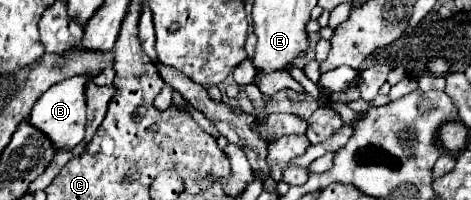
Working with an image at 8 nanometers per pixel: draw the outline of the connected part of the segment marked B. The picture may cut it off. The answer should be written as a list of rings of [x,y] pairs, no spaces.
[[[89,74],[67,78],[59,84],[53,84],[33,106],[29,124],[49,136],[55,152],[71,150],[85,138],[85,84],[91,80]]]

